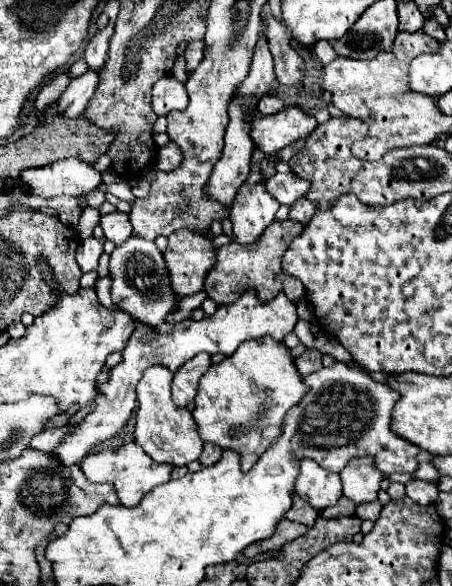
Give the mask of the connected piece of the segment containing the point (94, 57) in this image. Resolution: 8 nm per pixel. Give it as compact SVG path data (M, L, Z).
M109 24L109 26L103 28L103 30L99 30L99 32L93 36L93 40L87 44L83 58L85 58L87 66L89 66L89 70L99 72L99 70L103 68L111 34L113 34L113 24Z

